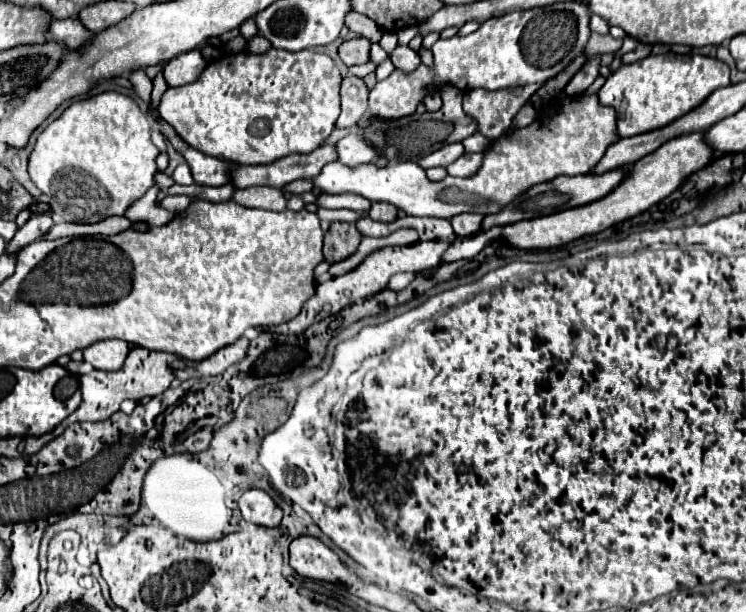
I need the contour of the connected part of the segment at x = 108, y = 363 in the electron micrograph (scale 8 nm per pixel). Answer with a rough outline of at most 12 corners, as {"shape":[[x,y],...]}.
{"shape":[[121,339],[97,341],[83,359],[101,371],[121,369],[129,345]]}

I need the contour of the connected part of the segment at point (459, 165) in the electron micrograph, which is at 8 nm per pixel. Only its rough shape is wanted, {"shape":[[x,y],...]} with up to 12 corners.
{"shape":[[463,153],[445,167],[447,175],[471,177],[483,153]]}

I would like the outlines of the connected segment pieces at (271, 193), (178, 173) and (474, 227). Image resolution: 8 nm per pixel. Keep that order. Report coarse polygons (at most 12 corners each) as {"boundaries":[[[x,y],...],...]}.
{"boundaries":[[[237,189],[233,201],[249,208],[285,211],[281,189]],[[187,163],[175,169],[173,179],[179,185],[193,185]],[[461,213],[451,217],[457,237],[479,233],[483,215]]]}

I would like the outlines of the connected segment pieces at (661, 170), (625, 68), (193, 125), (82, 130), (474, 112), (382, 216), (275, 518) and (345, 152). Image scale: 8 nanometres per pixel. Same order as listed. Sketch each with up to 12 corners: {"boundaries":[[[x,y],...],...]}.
{"boundaries":[[[703,131],[633,165],[595,203],[503,227],[513,249],[561,247],[647,211],[713,159]],[[649,55],[599,89],[621,137],[661,129],[729,85],[705,55]],[[229,53],[159,117],[239,165],[311,153],[339,117],[331,57]],[[131,97],[67,107],[31,181],[55,223],[125,215],[159,149]],[[539,85],[471,89],[463,111],[497,139]],[[373,203],[369,217],[375,221],[397,219],[397,207]],[[263,489],[245,491],[239,509],[245,521],[277,527],[281,507]],[[351,133],[337,143],[343,165],[373,163],[379,153]]]}

